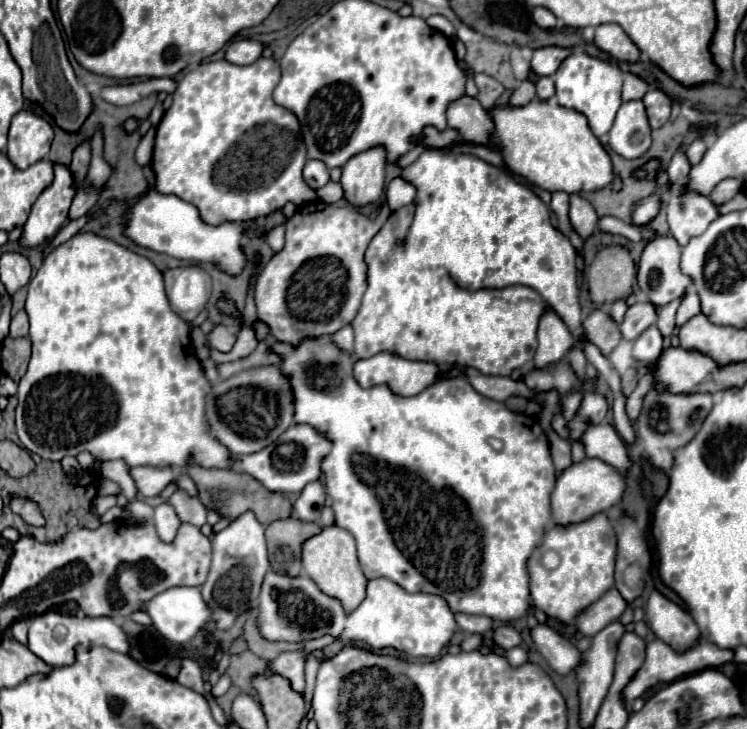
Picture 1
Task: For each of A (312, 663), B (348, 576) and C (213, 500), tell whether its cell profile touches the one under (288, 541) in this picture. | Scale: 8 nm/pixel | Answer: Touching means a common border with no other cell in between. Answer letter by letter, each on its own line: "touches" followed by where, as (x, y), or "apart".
A: apart
B: touches (300, 548)
C: touches (278, 519)

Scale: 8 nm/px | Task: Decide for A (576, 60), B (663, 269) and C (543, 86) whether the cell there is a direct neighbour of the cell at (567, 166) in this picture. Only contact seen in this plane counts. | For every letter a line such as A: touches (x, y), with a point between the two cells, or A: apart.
A: touches (580, 112)
B: apart
C: touches (545, 100)

